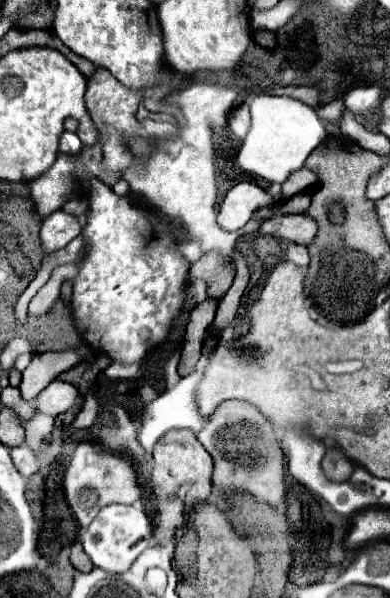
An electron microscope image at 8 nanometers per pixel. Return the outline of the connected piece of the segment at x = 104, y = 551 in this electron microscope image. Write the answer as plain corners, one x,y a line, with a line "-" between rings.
107,505
85,529
81,541
83,551
95,567
111,575
119,575
127,571
133,561
151,545
151,517
143,505

